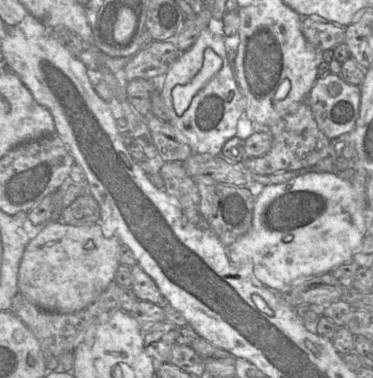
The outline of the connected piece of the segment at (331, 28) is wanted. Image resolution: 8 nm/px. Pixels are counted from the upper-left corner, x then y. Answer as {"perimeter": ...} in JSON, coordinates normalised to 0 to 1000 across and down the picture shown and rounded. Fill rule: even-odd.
{"perimeter":[[[810,45],[807,77],[820,106],[861,135],[893,132],[925,106],[925,69],[901,58],[853,58]]]}

